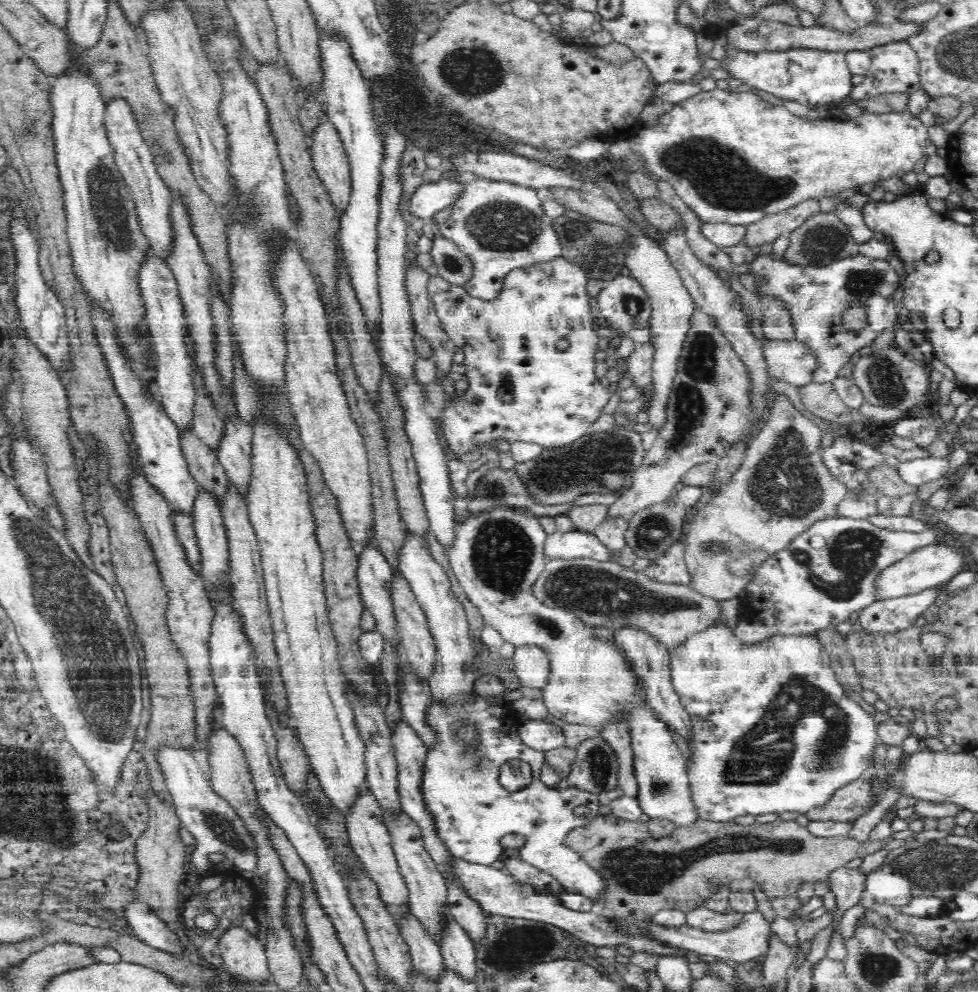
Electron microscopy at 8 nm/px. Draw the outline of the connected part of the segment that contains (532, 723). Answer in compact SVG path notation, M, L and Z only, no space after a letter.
M526 720L518 734L526 746L539 751L566 746L566 737L562 730L554 724L541 720Z

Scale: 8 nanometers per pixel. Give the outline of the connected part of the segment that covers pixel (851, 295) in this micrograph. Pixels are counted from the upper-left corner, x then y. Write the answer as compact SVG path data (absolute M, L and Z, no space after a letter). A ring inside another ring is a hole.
M772 250L768 253L755 251L755 259L749 260L746 274L754 280L756 298L770 298L790 313L795 338L806 342L821 363L814 382L836 381L839 370L848 364L855 352L873 344L884 330L896 323L900 281L887 260L872 259L859 253L824 266L802 265L790 262L784 256L774 256ZM854 299L868 305L869 324L863 330L848 333L841 325L841 312Z

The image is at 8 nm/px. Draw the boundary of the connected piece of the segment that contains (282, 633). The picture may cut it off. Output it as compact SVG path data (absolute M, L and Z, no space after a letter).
M256 426L254 430L255 476L247 506L249 523L257 538L261 569L266 585L267 605L270 609L278 662L285 689L288 691L290 713L298 725L298 741L329 798L342 811L350 808L357 786L365 778L364 745L355 727L351 704L343 688L341 666L337 659L337 646L332 636L328 617L327 598L323 587L321 550L315 537L315 524L306 490L306 475L295 452L286 446L281 436L269 426Z

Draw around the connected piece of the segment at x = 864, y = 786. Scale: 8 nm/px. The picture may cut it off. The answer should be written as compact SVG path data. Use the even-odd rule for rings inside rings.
M871 773L862 775L857 781L845 786L842 790L838 790L833 802L826 806L821 806L820 809L814 810L813 813L806 816L809 820L824 820L846 824L854 820L854 818L860 818L860 816L868 812L868 805L874 806L876 804L872 803L871 798L871 777Z

